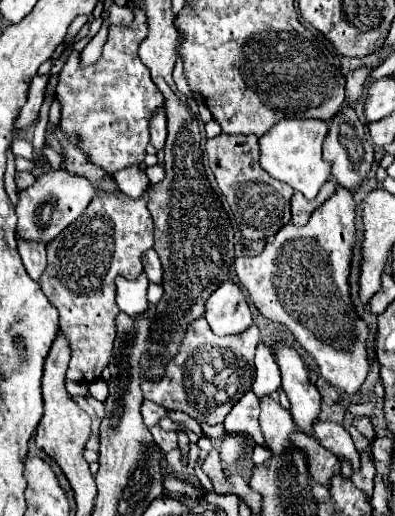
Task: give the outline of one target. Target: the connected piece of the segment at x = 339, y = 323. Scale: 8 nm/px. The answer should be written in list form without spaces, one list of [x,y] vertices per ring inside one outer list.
[[[338,187],[336,193],[318,207],[304,227],[286,225],[282,227],[272,243],[266,243],[264,251],[256,257],[238,257],[234,261],[236,275],[244,289],[248,289],[252,303],[262,313],[262,317],[284,325],[296,337],[296,343],[316,361],[320,375],[332,385],[340,387],[344,393],[354,395],[360,391],[368,371],[368,341],[370,329],[364,319],[358,317],[352,295],[350,295],[350,263],[356,245],[356,203],[348,189]]]

